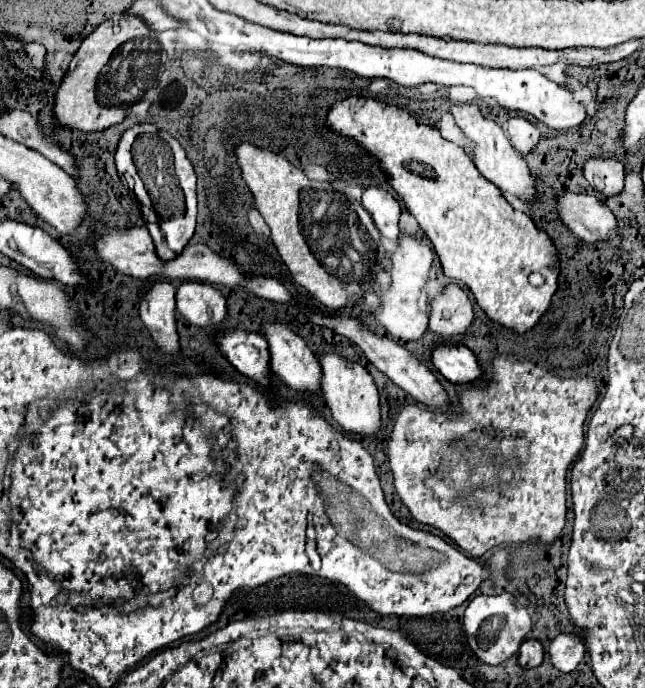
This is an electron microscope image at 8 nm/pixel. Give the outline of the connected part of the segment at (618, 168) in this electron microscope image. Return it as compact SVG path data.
M590 159L584 165L584 177L604 197L616 197L624 189L624 167L616 159Z

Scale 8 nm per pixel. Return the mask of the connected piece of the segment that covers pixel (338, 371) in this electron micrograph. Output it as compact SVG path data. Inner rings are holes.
M330 353L330 355L320 355L318 357L324 379L322 379L322 391L326 399L326 407L330 409L330 415L334 423L344 431L344 433L354 433L360 437L374 437L380 431L382 417L380 417L380 403L378 403L378 391L376 385L370 377L370 373L358 365L358 363L348 363L344 357Z

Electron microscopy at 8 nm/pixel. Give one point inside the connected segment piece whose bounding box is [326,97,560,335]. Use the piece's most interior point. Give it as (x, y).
(494, 250)

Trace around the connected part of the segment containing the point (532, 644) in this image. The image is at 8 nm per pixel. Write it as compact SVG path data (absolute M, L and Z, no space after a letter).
M526 639L520 647L520 667L528 669L528 667L538 667L544 661L544 647L538 639Z

